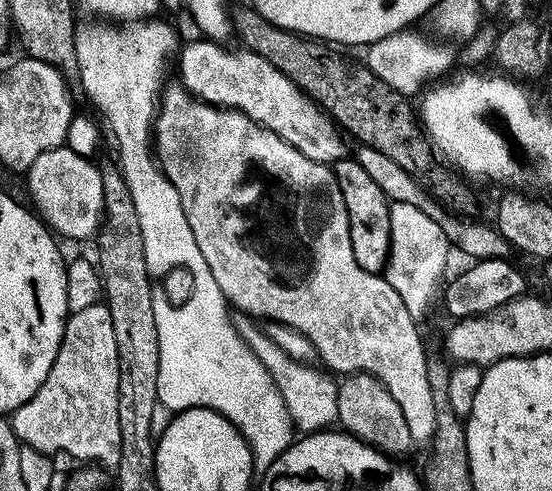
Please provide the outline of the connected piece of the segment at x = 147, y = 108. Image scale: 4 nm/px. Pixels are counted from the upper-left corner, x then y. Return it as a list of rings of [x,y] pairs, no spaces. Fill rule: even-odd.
[[[138,19],[126,23],[123,29],[82,29],[74,35],[76,43],[76,63],[78,64],[77,80],[82,81],[82,89],[86,97],[102,112],[114,137],[118,140],[118,158],[116,164],[122,170],[128,183],[128,191],[132,191],[132,200],[136,203],[136,215],[140,215],[140,231],[144,239],[144,259],[155,278],[161,279],[173,269],[192,271],[192,299],[188,303],[177,306],[178,322],[174,329],[163,328],[159,332],[160,339],[160,371],[156,379],[158,403],[172,411],[184,409],[211,409],[224,419],[231,421],[244,435],[248,447],[252,451],[254,472],[261,475],[280,459],[280,455],[296,440],[296,428],[285,406],[284,397],[273,382],[272,375],[265,369],[260,359],[253,354],[244,339],[237,333],[230,322],[228,302],[220,291],[220,283],[216,283],[208,262],[200,247],[196,244],[196,235],[192,235],[192,227],[188,227],[188,219],[184,215],[184,207],[180,203],[180,195],[176,195],[176,187],[164,175],[158,166],[158,158],[154,155],[154,118],[158,116],[158,107],[166,77],[166,60],[179,48],[180,40],[174,34],[172,26],[159,19]]]

